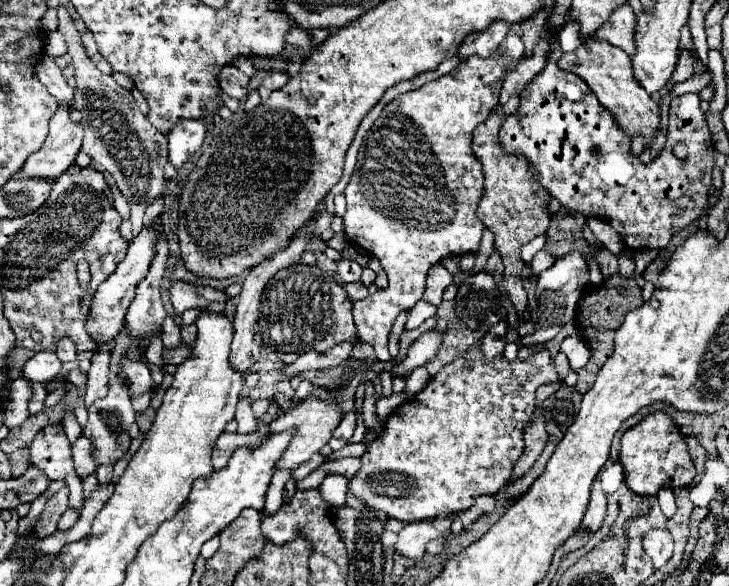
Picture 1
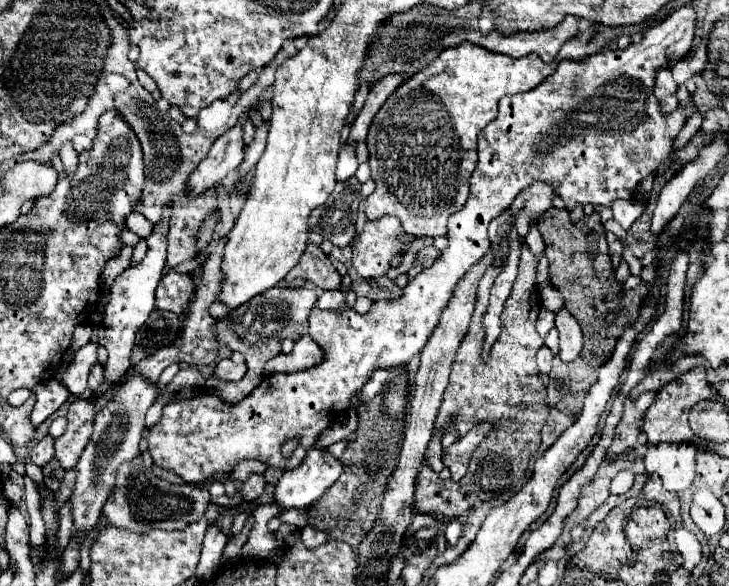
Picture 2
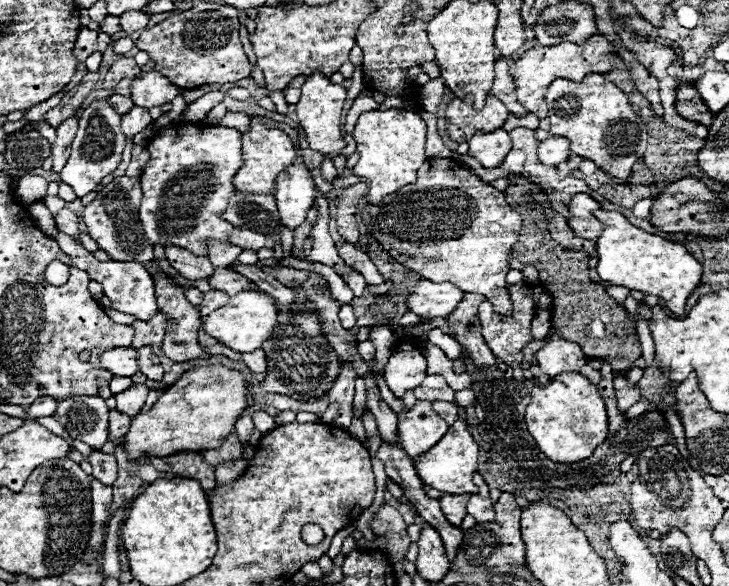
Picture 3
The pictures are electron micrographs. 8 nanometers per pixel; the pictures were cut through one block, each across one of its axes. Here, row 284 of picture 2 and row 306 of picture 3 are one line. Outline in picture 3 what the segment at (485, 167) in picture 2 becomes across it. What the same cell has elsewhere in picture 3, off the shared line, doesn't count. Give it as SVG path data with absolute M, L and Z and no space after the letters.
M422 280L416 286L412 286L406 306L410 312L418 314L424 320L446 318L458 306L462 296L464 292L450 282L436 284L430 280Z

